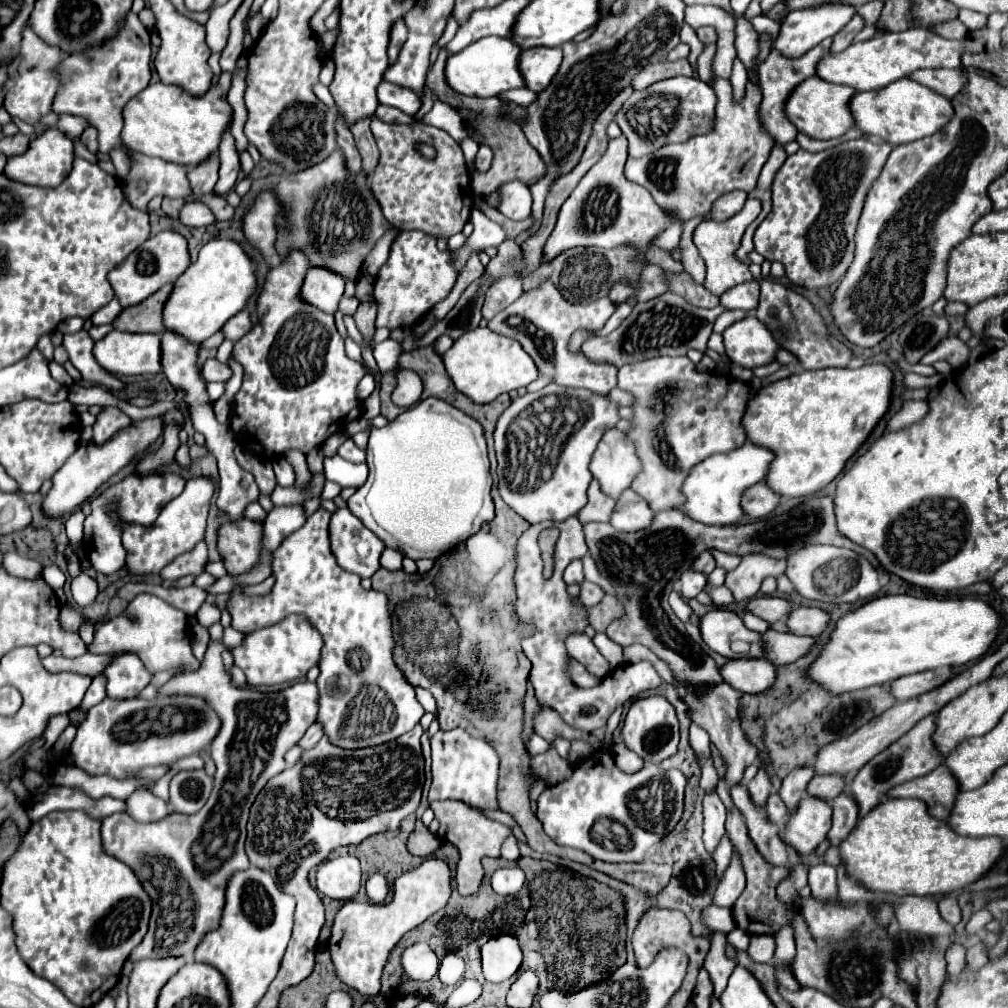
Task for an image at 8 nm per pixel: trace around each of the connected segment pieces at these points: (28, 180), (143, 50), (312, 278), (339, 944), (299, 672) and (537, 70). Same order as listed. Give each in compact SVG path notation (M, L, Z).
M53 128L53 130L47 130L43 136L31 140L25 154L9 158L3 174L15 182L21 182L21 184L53 188L53 186L59 186L67 178L71 164L73 164L73 142L63 132Z
M129 12L127 24L117 34L117 38L97 46L97 50L89 50L89 54L71 54L57 68L57 96L53 98L51 112L55 114L75 114L85 118L91 126L99 130L99 152L109 154L109 150L121 144L121 128L123 118L121 110L129 98L139 94L151 78L151 46L149 46L149 30L141 24L141 20Z
M311 268L305 276L301 298L323 312L333 314L343 296L343 278L329 268Z
M427 858L423 866L395 880L389 904L347 900L335 916L329 938L329 952L339 980L349 988L355 988L363 996L377 996L381 986L381 974L391 956L391 950L397 946L403 934L425 922L433 912L447 904L451 896L449 882L449 866L437 858Z
M289 616L271 628L249 632L245 634L239 646L229 648L235 666L245 672L249 686L253 688L275 686L275 684L285 684L305 678L307 670L317 666L319 650L321 650L321 636L301 616Z
M529 48L521 52L519 68L525 80L525 88L531 92L541 92L549 86L561 64L561 48Z

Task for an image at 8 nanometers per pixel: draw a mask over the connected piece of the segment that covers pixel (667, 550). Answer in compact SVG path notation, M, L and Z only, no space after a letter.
M807 496L801 504L783 512L779 516L767 516L761 520L749 520L745 524L733 526L705 526L693 522L679 514L679 510L665 510L657 512L651 526L637 532L619 532L613 530L607 522L589 522L585 524L585 540L589 546L589 554L593 556L601 576L605 576L613 588L615 598L623 606L623 616L615 618L605 634L617 642L619 646L643 644L653 650L659 658L665 658L669 666L673 666L679 680L687 682L689 686L705 686L723 682L719 668L715 666L713 658L707 656L685 632L685 626L675 618L667 596L673 590L673 582L689 570L689 566L697 560L697 556L705 550L721 550L727 554L747 556L747 554L767 554L777 560L787 560L793 552L801 550L803 546L811 544L833 544L851 548L853 552L865 556L873 568L881 564L875 556L861 548L859 544L851 542L847 536L839 534L835 524L833 512L833 498L831 496Z

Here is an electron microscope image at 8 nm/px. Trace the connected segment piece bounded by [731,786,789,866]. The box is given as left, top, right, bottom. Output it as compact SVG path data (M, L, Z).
M733 786L731 798L733 798L733 804L745 816L745 826L747 826L749 838L757 846L757 852L771 866L789 866L787 848L785 848L785 844L781 844L781 838L779 838L779 826L771 824L765 818L765 812L761 808L753 806L749 794L745 792L745 786Z

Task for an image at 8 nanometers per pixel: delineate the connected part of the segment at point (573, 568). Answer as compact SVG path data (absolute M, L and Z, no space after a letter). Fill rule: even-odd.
M573 560L573 562L565 568L563 580L565 580L565 584L579 584L579 582L583 582L583 568L581 568L581 560Z

